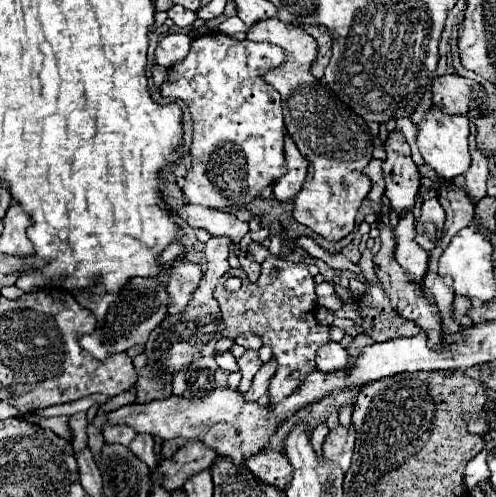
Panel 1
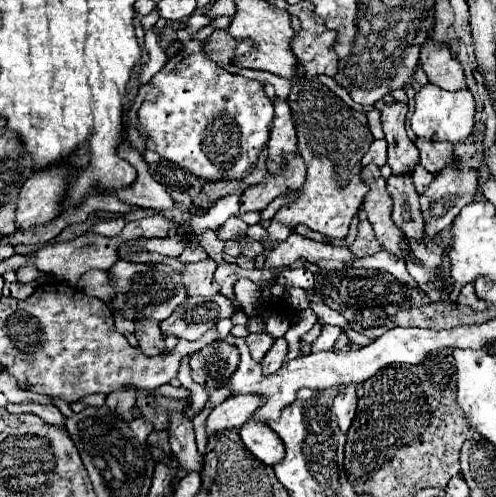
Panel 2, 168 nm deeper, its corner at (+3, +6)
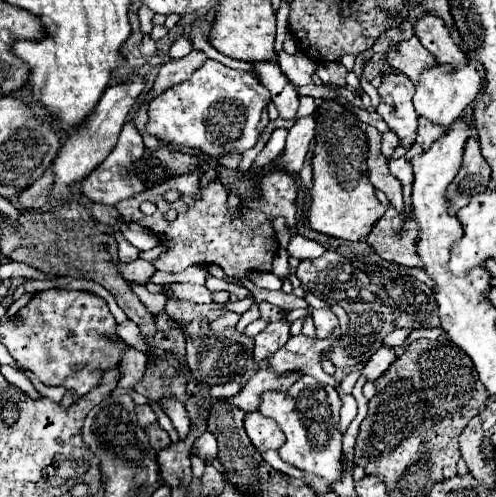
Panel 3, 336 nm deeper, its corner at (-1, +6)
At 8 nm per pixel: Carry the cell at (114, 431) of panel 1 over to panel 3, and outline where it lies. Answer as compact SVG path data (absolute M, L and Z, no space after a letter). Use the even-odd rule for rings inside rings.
M127 347L127 351L119 359L119 369L123 371L123 377L119 379L119 387L133 387L145 373L147 355L135 347Z

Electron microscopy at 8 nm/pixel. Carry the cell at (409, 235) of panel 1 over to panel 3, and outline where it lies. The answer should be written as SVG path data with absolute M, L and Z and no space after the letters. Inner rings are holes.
M401 157L401 159L389 159L389 171L401 179L403 183L403 197L405 197L405 205L411 205L411 181L413 181L413 173L411 173L411 161Z

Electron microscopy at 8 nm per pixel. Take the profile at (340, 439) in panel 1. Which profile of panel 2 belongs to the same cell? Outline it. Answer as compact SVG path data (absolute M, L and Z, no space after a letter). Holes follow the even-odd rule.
M357 385L345 387L345 389L335 397L335 401L333 401L333 405L331 405L331 413L337 417L337 423L339 423L341 433L347 433L347 431L349 431L349 425L351 425L353 415L355 415L355 407L357 407L355 387L357 387Z

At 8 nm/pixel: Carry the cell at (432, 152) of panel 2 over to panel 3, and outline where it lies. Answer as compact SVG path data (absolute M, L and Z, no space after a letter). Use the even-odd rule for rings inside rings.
M419 117L419 127L417 127L417 143L423 147L423 149L429 149L429 145L433 141L437 141L441 135L445 135L445 129L441 125L431 125L431 121L423 121Z

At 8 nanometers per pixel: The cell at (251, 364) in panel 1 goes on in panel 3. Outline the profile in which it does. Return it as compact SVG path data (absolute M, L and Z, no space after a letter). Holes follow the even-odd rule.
M285 319L269 323L257 337L255 337L255 361L263 361L271 357L275 351L279 351L291 337L289 333L291 323Z

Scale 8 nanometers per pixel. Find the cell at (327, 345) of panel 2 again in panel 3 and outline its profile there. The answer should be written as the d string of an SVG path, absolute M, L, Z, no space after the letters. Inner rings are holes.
M313 309L311 317L313 317L315 331L317 331L317 337L319 337L319 339L329 337L331 331L335 329L335 325L339 323L339 321L337 321L337 315L335 315L331 309Z

